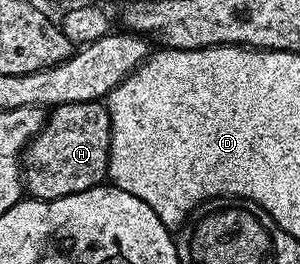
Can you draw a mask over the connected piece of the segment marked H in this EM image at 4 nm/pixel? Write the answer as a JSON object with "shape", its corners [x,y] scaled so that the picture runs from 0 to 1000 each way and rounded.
{"shape":[[[337,390],[200,394],[163,428],[147,481],[83,564],[67,610],[80,655],[80,712],[117,758],[183,758],[227,735],[277,727],[343,693],[367,614],[367,428]]]}

